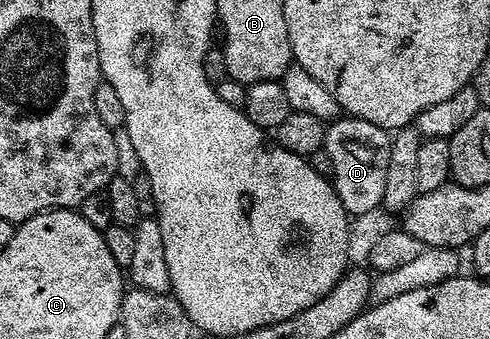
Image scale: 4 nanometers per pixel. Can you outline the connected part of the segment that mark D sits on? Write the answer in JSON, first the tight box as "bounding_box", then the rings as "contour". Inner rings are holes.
{"bounding_box":[323,117,391,216],"contour":[[[338,117],[325,128],[323,150],[331,157],[331,182],[343,209],[350,216],[369,215],[378,210],[383,201],[383,185],[387,185],[387,157],[391,149],[391,135],[371,121]]]}

